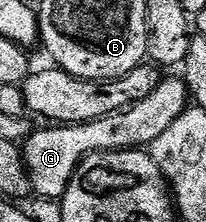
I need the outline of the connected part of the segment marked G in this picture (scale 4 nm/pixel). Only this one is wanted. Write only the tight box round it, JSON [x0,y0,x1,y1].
[21,76,190,200]

